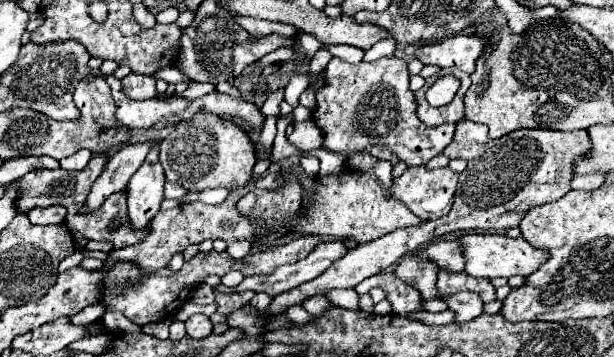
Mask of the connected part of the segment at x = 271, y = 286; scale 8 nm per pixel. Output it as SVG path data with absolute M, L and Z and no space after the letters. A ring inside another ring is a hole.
M340 239L322 241L306 259L296 261L294 265L282 265L272 275L252 275L252 277L246 277L237 287L228 288L219 284L216 289L224 293L252 289L256 293L264 291L264 293L276 297L310 279L316 279L322 271L326 271L326 267L330 267L336 259L344 257L346 253L348 253L348 249L346 249L346 245L342 245Z

